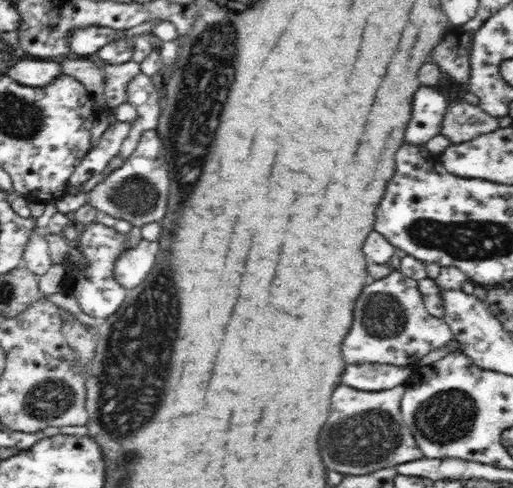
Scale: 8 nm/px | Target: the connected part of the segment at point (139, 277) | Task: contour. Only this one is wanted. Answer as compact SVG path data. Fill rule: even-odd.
M140 239L136 249L125 251L114 267L115 279L127 290L137 287L151 273L159 254L159 244Z

